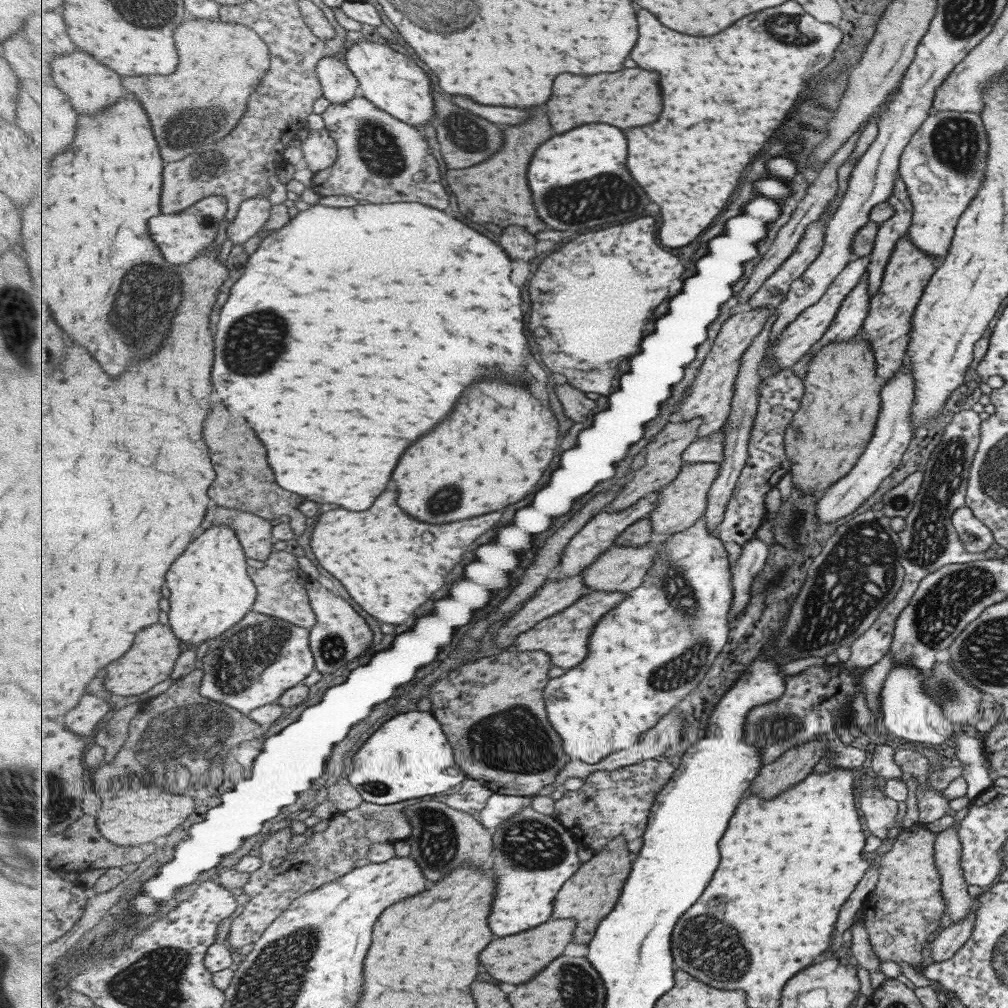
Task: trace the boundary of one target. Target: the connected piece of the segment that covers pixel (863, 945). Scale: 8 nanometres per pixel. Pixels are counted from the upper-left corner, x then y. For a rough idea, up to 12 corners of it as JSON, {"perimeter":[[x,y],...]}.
{"perimeter":[[862,920],[851,930],[851,954],[869,972],[873,989],[886,977],[879,969]]}

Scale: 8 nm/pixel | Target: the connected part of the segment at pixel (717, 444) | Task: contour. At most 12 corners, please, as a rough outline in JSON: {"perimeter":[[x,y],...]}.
{"perimeter":[[725,428],[697,439],[686,464],[725,462]]}

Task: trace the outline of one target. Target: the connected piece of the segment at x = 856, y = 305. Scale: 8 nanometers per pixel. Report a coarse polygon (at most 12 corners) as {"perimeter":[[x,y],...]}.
{"perimeter":[[867,270],[841,302],[826,333],[791,370],[803,381],[823,347],[847,343],[867,315]]}

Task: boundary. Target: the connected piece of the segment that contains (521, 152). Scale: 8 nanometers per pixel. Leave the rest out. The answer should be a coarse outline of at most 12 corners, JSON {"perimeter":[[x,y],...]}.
{"perimeter":[[549,118],[507,128],[507,144],[447,169],[459,210],[479,224],[548,230],[529,184]]}

